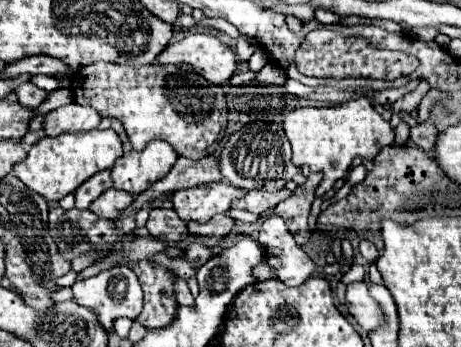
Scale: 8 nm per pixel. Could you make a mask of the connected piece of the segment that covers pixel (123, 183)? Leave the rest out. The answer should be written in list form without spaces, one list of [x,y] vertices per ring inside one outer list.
[[[161,139],[151,141],[143,151],[129,151],[119,157],[111,169],[115,189],[141,193],[155,181],[163,179],[177,161],[175,149]]]

